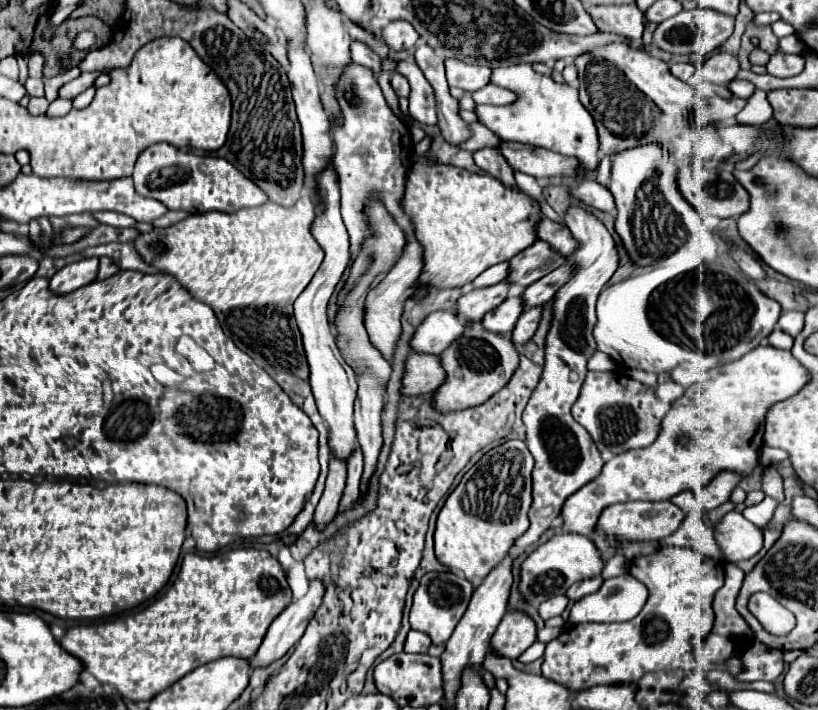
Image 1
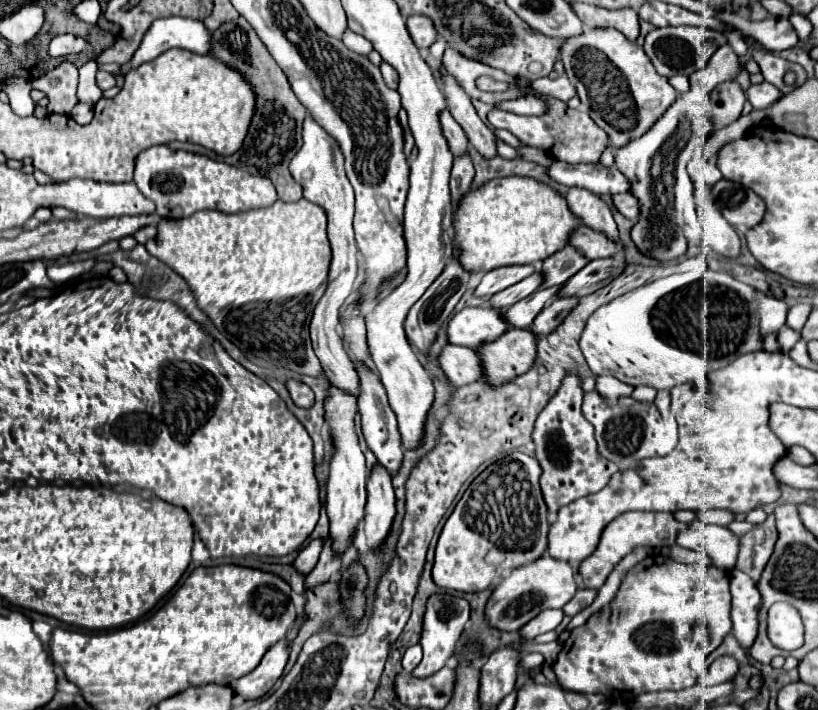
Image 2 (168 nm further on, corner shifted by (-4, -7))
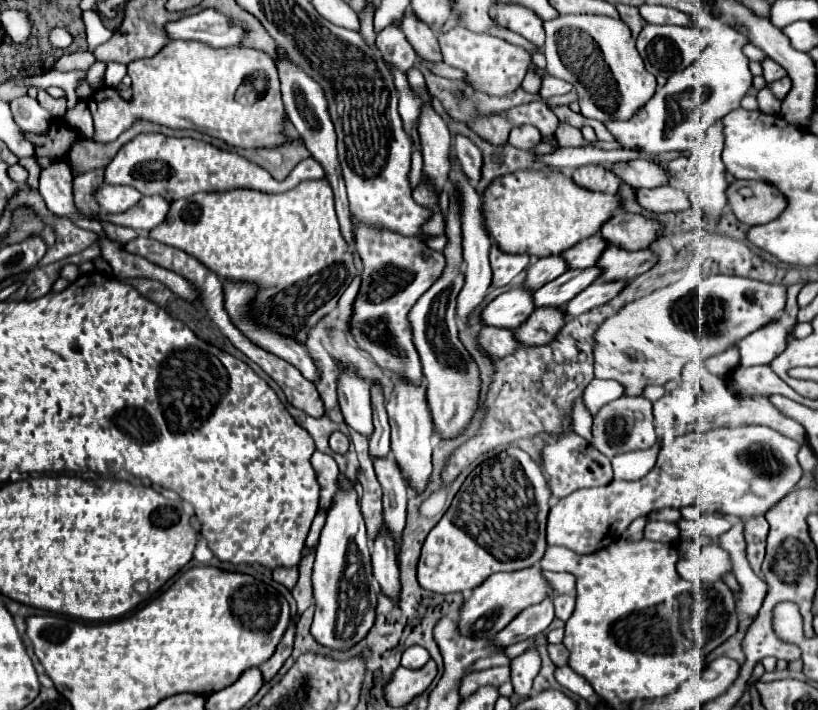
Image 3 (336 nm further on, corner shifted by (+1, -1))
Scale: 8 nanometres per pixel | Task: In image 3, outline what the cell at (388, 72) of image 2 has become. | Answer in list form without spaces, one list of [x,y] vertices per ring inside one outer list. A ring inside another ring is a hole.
[[[385,27],[377,39],[375,45],[381,53],[381,57],[385,59],[385,63],[389,63],[391,67],[405,71],[415,63],[417,53],[411,49],[411,45],[407,43],[403,31],[399,27]]]

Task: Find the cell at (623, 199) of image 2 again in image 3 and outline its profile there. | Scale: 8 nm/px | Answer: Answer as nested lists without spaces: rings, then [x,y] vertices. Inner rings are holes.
[[[671,187],[637,189],[635,199],[643,209],[653,211],[653,213],[667,213],[667,209],[683,211],[689,207],[689,199],[685,197],[685,193],[671,189]]]

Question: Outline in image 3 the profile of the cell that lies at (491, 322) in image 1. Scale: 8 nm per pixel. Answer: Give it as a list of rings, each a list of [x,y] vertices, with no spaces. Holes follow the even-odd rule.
[[[597,267],[569,269],[567,273],[559,275],[555,281],[533,291],[533,305],[535,307],[559,307],[567,303],[571,297],[575,297],[575,293],[591,285],[597,277],[599,277]]]

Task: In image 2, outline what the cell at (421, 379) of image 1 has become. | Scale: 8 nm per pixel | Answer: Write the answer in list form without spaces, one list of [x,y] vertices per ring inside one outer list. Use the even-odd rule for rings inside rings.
[[[448,345],[440,355],[440,365],[456,387],[460,387],[460,383],[470,383],[472,379],[482,379],[480,357],[472,347]]]

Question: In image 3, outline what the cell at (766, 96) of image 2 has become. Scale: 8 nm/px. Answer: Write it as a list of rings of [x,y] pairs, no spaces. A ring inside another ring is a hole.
[[[783,77],[779,81],[773,81],[773,85],[767,85],[767,89],[771,89],[771,93],[777,97],[777,99],[783,99],[787,95],[787,91],[791,89],[791,79],[789,77]]]

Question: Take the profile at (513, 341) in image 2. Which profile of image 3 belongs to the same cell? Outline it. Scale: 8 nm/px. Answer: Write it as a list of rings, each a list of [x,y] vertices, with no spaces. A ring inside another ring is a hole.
[[[541,307],[535,309],[523,325],[515,329],[515,337],[519,337],[521,347],[531,347],[531,345],[547,345],[549,341],[555,339],[559,325],[563,325],[563,313],[559,307]]]

